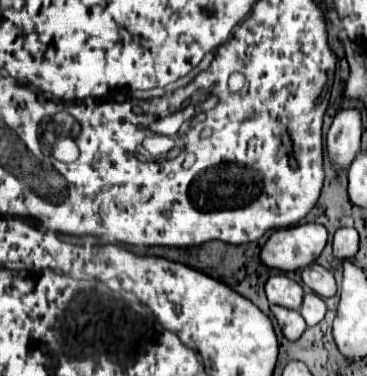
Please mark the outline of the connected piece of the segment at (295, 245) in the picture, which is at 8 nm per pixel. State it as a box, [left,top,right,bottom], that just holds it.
[260,223,328,271]

